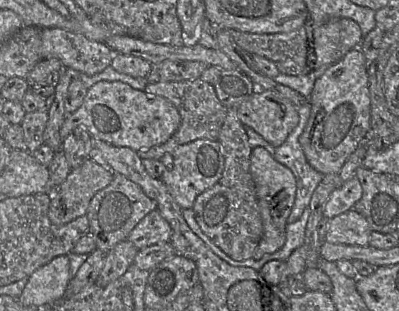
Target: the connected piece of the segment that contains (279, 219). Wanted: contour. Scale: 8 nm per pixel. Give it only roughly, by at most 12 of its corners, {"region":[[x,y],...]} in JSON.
{"region":[[263,147],[251,154],[263,235],[253,258],[283,247],[297,182]]}

